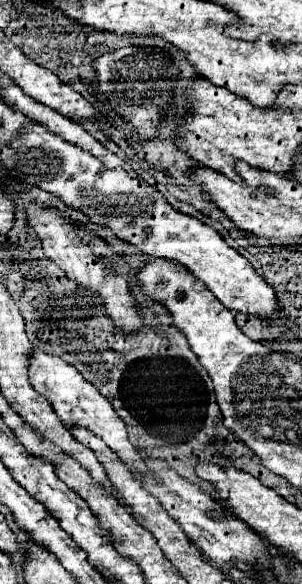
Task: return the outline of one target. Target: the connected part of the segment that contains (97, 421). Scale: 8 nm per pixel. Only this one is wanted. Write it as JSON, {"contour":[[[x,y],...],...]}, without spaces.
{"contour":[[[35,348],[35,352],[31,352],[31,364],[29,364],[29,380],[31,386],[43,394],[43,398],[53,406],[55,414],[63,420],[63,424],[67,426],[83,426],[87,430],[91,430],[95,436],[99,436],[123,462],[127,462],[131,468],[139,470],[141,474],[147,474],[147,466],[143,464],[143,460],[139,458],[139,450],[129,442],[127,436],[127,426],[123,424],[123,420],[119,420],[119,416],[115,414],[113,406],[99,394],[99,390],[87,382],[75,366],[59,360],[57,356],[49,356],[45,352],[39,352],[39,348]]]}

